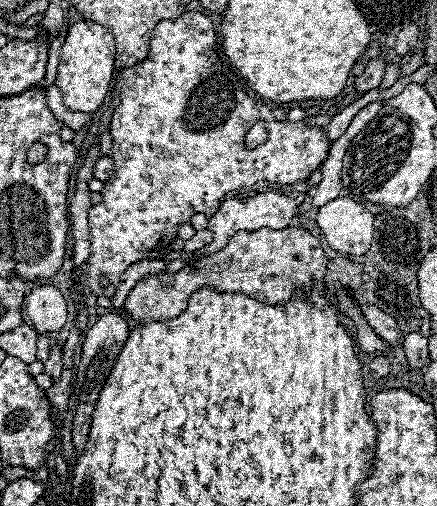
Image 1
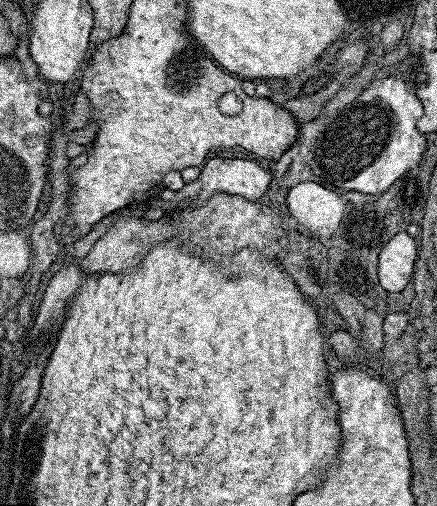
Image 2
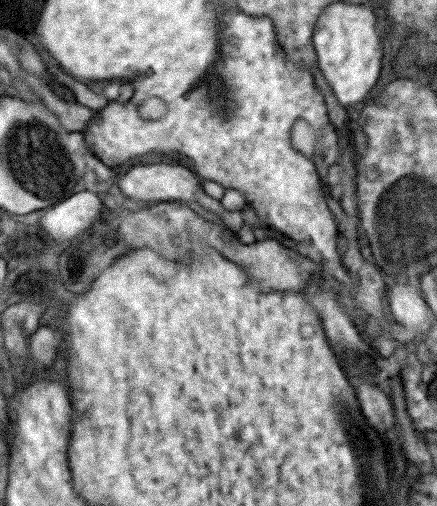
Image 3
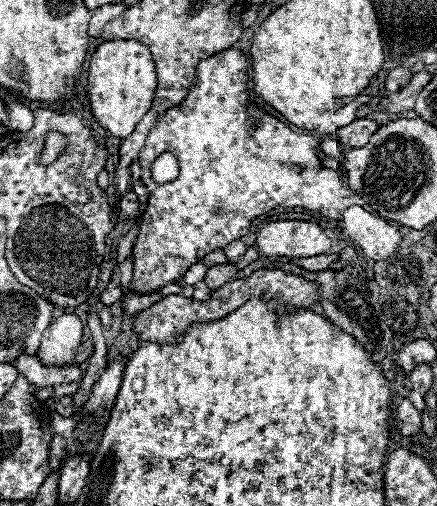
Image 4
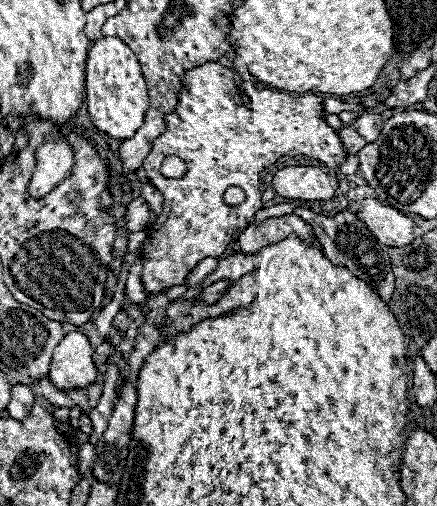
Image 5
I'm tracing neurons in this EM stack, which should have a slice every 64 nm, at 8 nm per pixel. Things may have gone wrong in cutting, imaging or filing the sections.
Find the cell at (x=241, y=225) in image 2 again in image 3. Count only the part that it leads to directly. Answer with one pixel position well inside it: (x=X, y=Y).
(x=167, y=230)

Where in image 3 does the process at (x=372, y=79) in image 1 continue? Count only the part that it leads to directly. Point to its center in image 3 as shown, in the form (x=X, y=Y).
(x=30, y=62)

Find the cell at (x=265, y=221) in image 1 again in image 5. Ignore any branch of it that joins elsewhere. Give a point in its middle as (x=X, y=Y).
(x=302, y=183)

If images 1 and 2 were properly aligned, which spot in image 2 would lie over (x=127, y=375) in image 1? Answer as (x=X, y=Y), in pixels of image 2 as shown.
(x=79, y=332)

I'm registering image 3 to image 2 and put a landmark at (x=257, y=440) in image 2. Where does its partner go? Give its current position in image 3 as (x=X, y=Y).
(x=143, y=450)

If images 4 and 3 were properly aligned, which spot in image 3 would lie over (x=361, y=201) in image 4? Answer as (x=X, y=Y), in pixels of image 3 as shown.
(x=76, y=187)

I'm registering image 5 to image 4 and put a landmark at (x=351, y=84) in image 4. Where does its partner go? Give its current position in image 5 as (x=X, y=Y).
(x=363, y=79)

